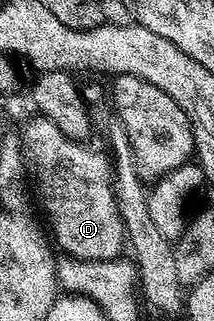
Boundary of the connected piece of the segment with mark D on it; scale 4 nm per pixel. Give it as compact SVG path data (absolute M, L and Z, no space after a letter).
M33 114L19 131L27 176L35 189L40 211L43 216L45 211L49 219L48 227L56 247L61 247L64 255L80 260L115 260L122 255L121 247L124 249L127 243L115 191L114 169L105 152L106 157L89 146L72 140L55 122L40 114Z

